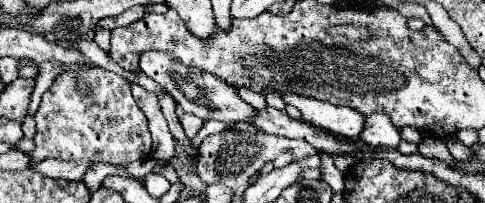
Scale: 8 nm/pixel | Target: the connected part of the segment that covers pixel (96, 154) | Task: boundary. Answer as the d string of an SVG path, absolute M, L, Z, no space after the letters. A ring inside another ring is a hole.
M72 64L62 70L62 74L54 80L54 84L44 92L44 102L40 104L36 116L36 148L32 150L32 160L82 160L90 164L110 162L110 164L128 164L134 160L142 160L152 152L152 136L148 130L148 118L138 108L136 100L130 94L130 84L96 64Z

